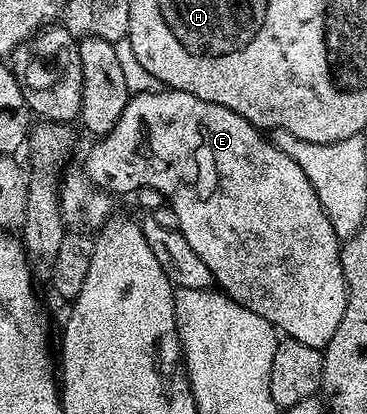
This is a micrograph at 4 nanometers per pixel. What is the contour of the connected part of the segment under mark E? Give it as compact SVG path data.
M158 88L147 92L146 94L134 94L130 97L127 108L123 108L123 116L115 120L115 124L108 132L100 135L97 142L89 150L89 159L83 165L83 173L93 181L101 190L108 192L110 195L117 194L132 195L140 186L147 188L159 188L163 196L167 199L168 209L173 209L173 214L177 217L175 221L176 229L180 230L182 236L195 248L199 255L199 260L207 264L213 273L213 281L224 293L233 298L243 308L263 316L286 338L299 340L299 344L307 344L323 348L335 336L335 331L343 320L345 311L345 277L341 267L341 247L342 243L331 220L325 214L324 207L321 206L319 196L316 195L315 188L307 176L303 174L302 168L291 160L284 152L279 152L269 143L268 137L256 126L251 125L239 112L231 112L231 108L223 108L223 104L211 104L207 100L199 100L199 96L191 96L191 92L179 92L168 88Z

